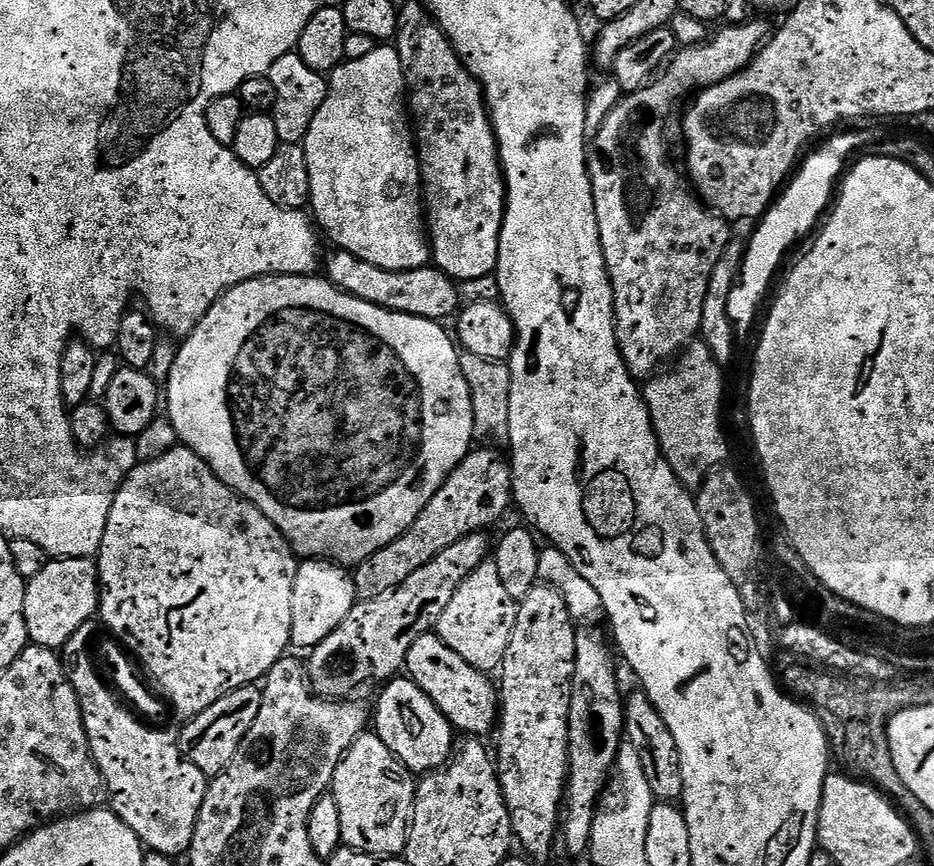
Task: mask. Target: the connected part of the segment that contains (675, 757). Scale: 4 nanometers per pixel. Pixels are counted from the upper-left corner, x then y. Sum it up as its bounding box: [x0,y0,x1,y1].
[624,690,684,802]

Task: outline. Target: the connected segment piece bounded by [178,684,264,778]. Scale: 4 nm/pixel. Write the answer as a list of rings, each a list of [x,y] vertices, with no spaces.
[[[247,684],[244,688],[218,698],[214,706],[202,710],[202,714],[183,725],[184,729],[179,729],[178,743],[181,752],[209,778],[215,778],[218,773],[225,772],[236,753],[240,751],[240,744],[246,738],[250,726],[254,726],[254,718],[258,718],[258,710],[262,710],[263,701],[263,687],[256,684]]]

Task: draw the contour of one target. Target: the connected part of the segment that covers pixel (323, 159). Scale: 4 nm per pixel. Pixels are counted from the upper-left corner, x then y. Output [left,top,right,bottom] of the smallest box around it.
[302,46,432,272]

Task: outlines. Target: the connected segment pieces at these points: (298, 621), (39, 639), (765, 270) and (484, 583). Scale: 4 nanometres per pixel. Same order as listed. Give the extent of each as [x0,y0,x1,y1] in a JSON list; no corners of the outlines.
[[292,558,356,650],[24,558,100,649],[731,132,868,330],[434,562,518,674]]

